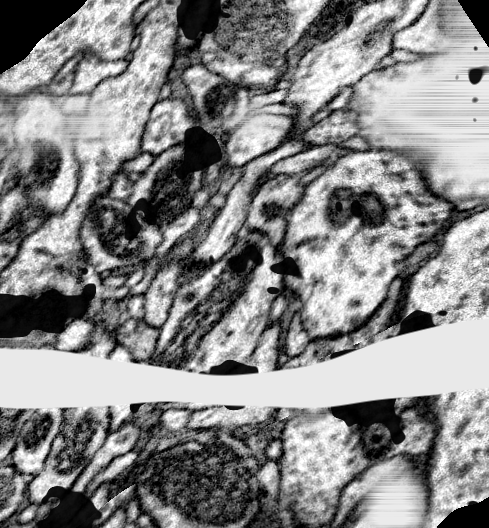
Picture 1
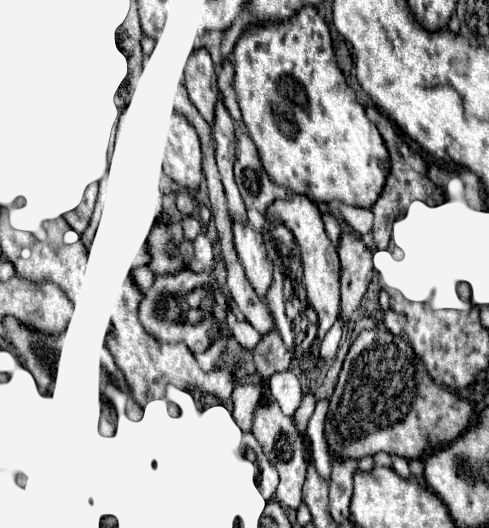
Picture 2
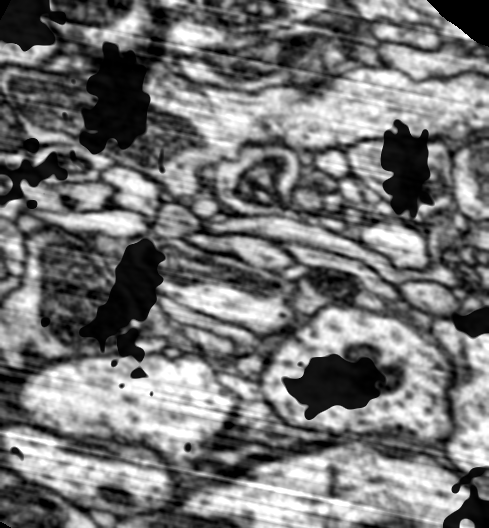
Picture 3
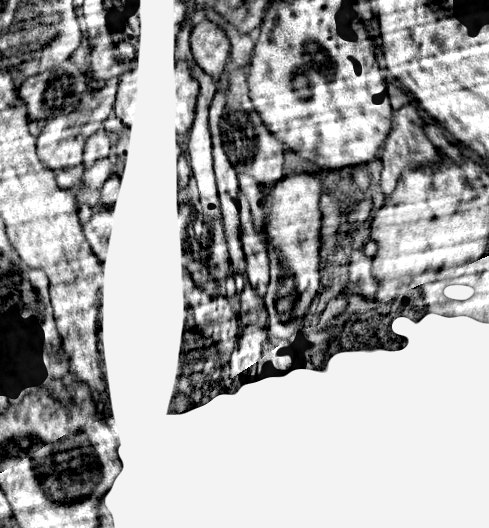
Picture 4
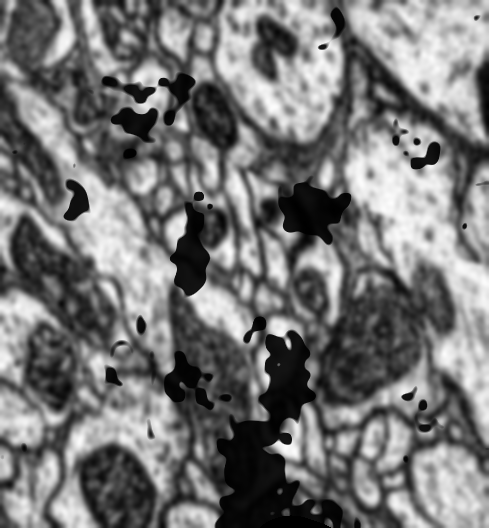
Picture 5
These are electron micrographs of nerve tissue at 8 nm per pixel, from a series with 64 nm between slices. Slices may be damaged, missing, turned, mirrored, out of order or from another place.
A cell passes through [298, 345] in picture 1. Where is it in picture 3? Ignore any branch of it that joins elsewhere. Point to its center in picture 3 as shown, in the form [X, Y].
[252, 366]

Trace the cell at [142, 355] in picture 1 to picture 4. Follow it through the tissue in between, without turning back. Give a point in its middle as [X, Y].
[253, 309]

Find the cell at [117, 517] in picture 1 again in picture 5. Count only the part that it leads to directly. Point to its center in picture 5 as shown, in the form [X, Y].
[449, 486]

